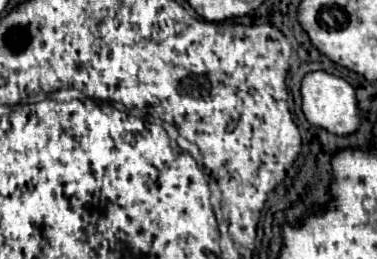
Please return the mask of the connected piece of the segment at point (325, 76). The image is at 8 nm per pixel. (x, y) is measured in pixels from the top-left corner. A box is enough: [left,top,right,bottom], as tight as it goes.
[300,70,360,136]

